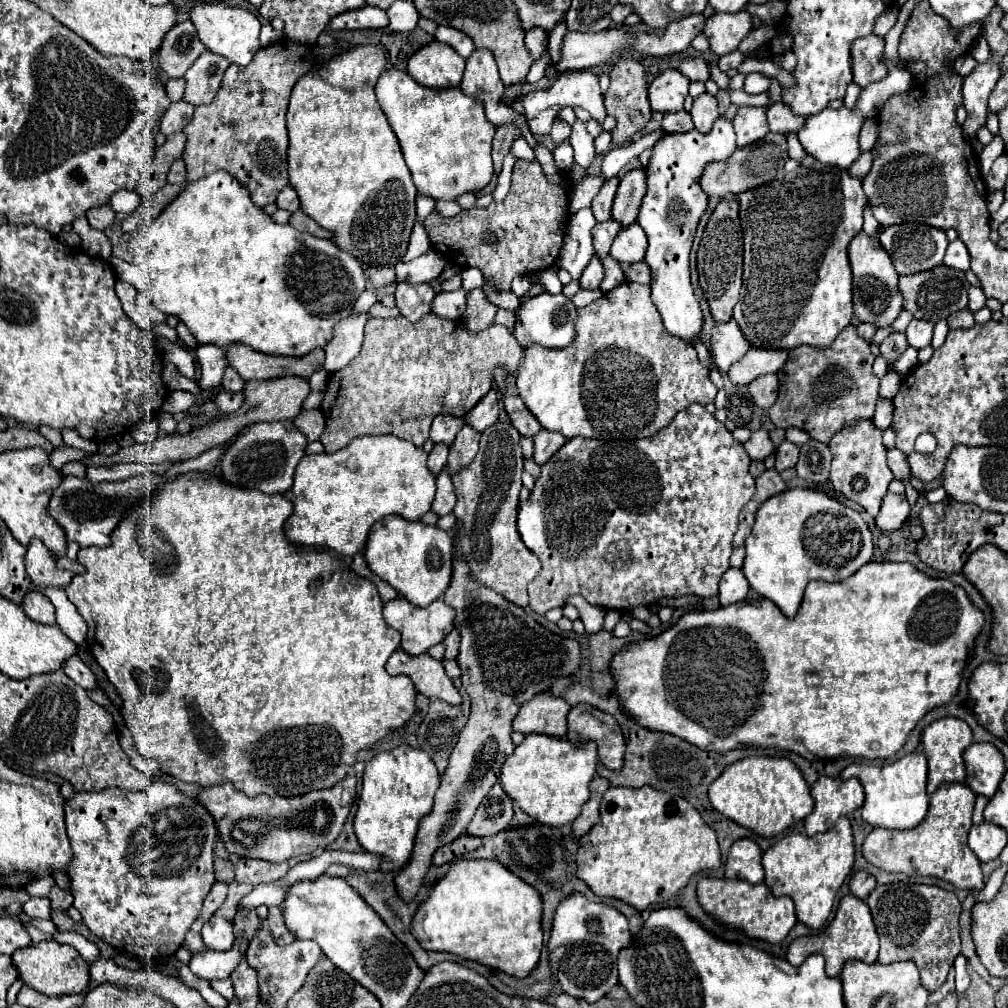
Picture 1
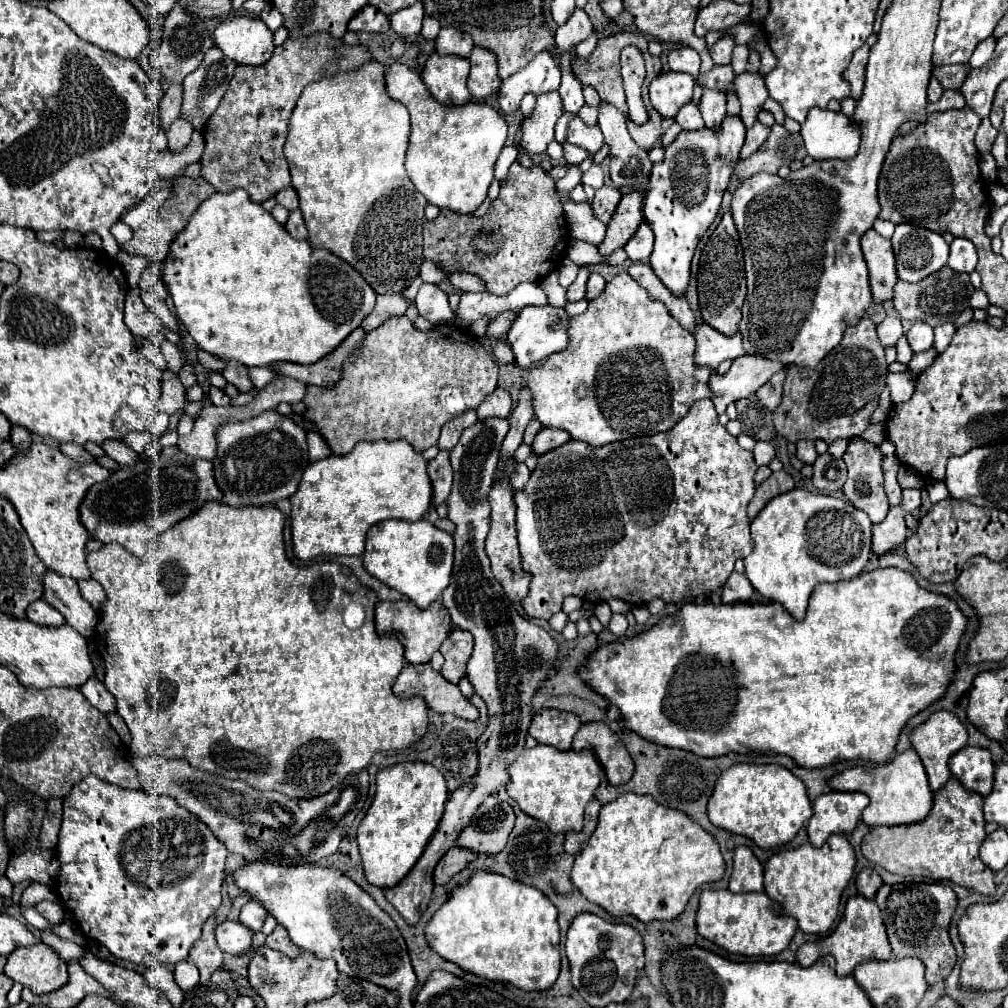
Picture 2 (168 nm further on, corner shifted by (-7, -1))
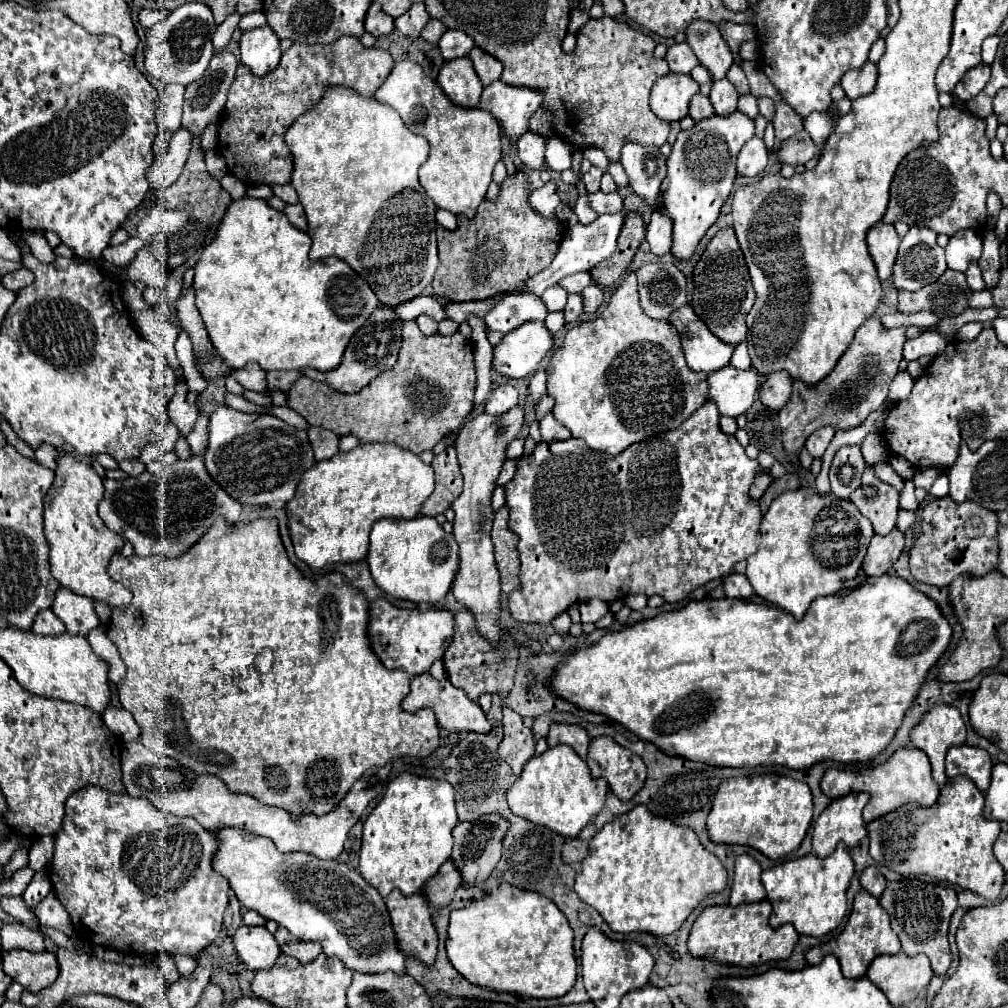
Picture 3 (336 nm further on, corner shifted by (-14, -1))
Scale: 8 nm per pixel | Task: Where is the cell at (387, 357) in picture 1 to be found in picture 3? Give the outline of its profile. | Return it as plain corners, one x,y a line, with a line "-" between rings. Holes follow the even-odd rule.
404,322
402,348
398,352
398,360
394,368
378,374
360,392
356,394
332,392
332,388
324,386
324,382
300,376
286,396
290,408
294,408
312,426
322,426
338,436
352,434
360,440
360,444
394,442
400,448
406,448
414,454
422,454
426,450
432,450
446,434
458,430
464,424
464,420
472,412
474,390
476,390
476,366
474,366
474,346
470,340
466,340
460,332
454,332
452,336
442,336
442,334
424,336
418,330
416,322

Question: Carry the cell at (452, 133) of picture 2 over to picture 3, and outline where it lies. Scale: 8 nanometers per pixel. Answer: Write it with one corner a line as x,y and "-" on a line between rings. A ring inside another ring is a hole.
410,60
398,62
392,68
374,98
392,106
414,134
428,140
430,156
420,166
420,184
426,188
426,194
434,204
452,214
474,218
478,204
484,200
492,182
492,170
502,158
502,130
498,120
486,110
452,104
442,88

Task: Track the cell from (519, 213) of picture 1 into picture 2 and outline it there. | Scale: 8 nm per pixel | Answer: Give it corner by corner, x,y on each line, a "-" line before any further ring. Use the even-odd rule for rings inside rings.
513,162
499,196
491,202
485,216
463,216
443,208
437,220
425,222
423,238
425,260
449,274
475,274
485,282
487,292
507,294
521,282
539,282
551,270
557,270
569,236
563,206
555,192
555,180
539,166
527,170
519,162

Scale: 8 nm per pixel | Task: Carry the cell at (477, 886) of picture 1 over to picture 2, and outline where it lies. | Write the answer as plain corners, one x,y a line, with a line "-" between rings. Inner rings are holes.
475,872
465,886
459,886
455,892
451,892
449,900
435,912
435,916
427,924
425,934
429,946
441,958
451,960
465,972
493,982
509,982
525,992
549,990
561,970
559,924
555,906
543,892
535,890
533,886
525,886
501,874

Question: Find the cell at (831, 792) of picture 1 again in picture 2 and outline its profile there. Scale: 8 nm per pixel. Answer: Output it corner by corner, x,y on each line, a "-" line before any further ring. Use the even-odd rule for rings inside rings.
827,792
821,794
815,802
813,802
813,816
809,820
807,832
809,832
809,844
813,846
823,846
823,842
831,836
831,834
851,834
861,818
863,808
869,804
869,798
861,792

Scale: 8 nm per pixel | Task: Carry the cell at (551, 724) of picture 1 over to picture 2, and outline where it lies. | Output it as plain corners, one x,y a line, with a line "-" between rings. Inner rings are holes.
543,710
541,714
533,716
529,734
539,744
549,744
549,746
555,746
557,750
571,750
571,742
579,726
581,726
581,720
571,712

